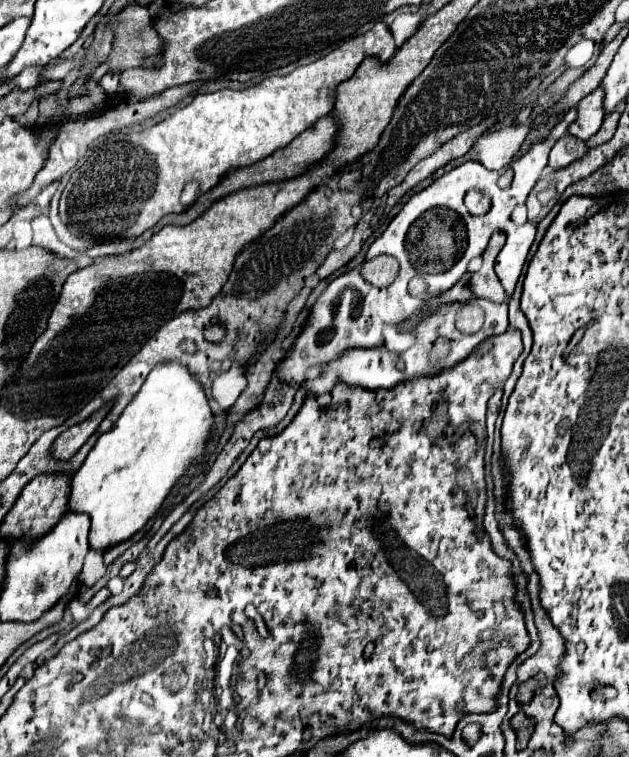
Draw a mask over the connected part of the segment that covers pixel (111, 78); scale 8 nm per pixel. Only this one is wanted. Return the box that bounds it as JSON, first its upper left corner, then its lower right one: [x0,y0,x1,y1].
[101,71,121,95]

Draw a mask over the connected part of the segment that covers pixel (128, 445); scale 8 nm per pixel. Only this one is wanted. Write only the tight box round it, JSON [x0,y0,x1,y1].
[71,361,213,551]

